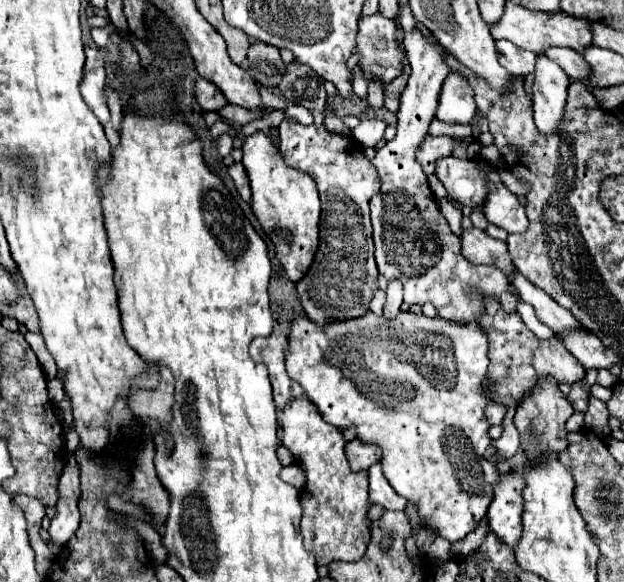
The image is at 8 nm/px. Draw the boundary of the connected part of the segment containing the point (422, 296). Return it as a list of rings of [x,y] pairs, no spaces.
[[[413,30],[411,34],[405,34],[405,50],[407,50],[409,62],[411,62],[411,76],[409,76],[407,88],[401,94],[401,106],[397,112],[397,118],[399,118],[397,136],[391,142],[387,142],[381,150],[377,150],[375,158],[371,160],[371,164],[377,168],[379,184],[381,184],[379,194],[375,194],[369,202],[371,204],[371,222],[373,222],[373,240],[375,240],[375,260],[377,260],[379,274],[385,276],[385,280],[399,280],[403,284],[407,304],[413,306],[413,304],[433,302],[437,308],[437,314],[441,318],[451,318],[457,322],[477,322],[485,316],[487,300],[497,300],[501,304],[501,308],[507,314],[511,314],[517,310],[519,298],[511,290],[509,276],[503,270],[499,270],[497,266],[471,264],[461,254],[459,238],[451,232],[445,216],[441,214],[437,200],[435,200],[433,192],[429,190],[427,176],[415,158],[417,146],[425,140],[427,126],[435,118],[439,92],[449,74],[449,66],[445,66],[439,48],[435,48],[433,42],[423,38],[417,30]]]

